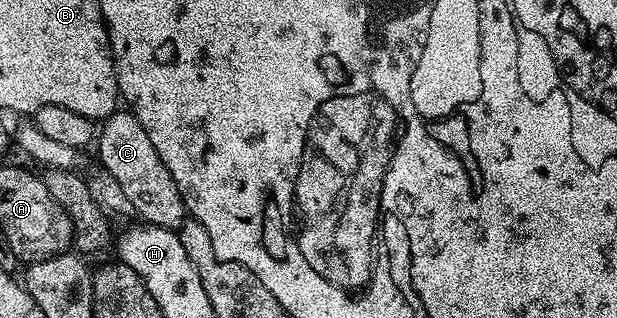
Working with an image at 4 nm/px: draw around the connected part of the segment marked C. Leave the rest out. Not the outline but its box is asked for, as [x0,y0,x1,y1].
[97,108,188,230]

